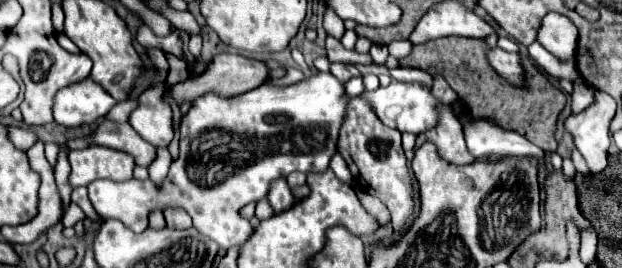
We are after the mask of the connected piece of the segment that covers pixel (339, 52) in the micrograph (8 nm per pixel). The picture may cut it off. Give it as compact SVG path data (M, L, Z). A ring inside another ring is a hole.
M327 36L325 48L327 52L327 58L331 63L340 62L362 65L370 65L373 63L369 53L358 53L353 50L346 50L343 48L340 40L331 36Z

